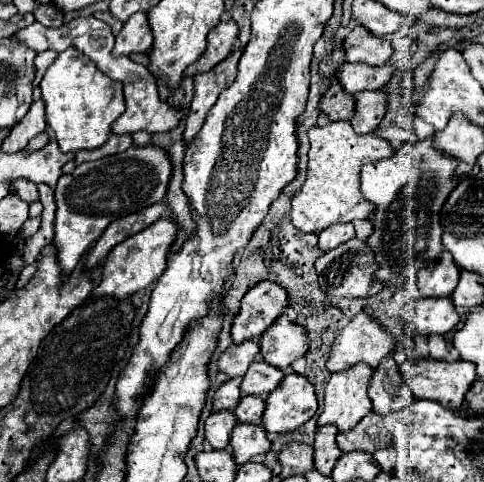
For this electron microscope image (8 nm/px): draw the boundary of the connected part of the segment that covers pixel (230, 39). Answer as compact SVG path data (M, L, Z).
M220 21L210 33L208 33L208 47L206 51L184 71L184 75L198 75L204 71L210 71L216 63L224 59L234 49L238 37L238 25L234 21Z

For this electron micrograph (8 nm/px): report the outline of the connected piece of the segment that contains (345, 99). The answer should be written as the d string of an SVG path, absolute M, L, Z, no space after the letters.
M340 83L330 85L328 93L324 95L324 99L322 99L322 103L320 103L320 109L322 109L324 113L328 113L328 117L330 117L332 121L352 119L352 117L354 117L354 109L356 109L356 103L354 103L352 97L354 97L354 95L346 93Z

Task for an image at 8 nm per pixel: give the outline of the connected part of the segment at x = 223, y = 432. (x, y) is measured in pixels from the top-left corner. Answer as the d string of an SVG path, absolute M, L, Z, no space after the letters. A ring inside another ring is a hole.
M220 411L220 413L212 413L206 423L206 441L210 443L212 449L226 449L230 443L230 433L236 427L238 419L232 411Z

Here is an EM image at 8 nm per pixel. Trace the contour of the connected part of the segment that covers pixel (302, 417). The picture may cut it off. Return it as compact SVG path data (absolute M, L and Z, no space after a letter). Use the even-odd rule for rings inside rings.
M286 375L284 383L266 399L264 429L290 433L314 417L318 409L314 385L302 375Z

